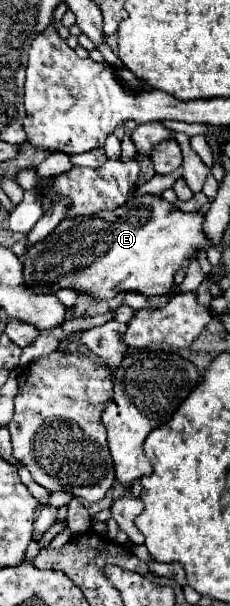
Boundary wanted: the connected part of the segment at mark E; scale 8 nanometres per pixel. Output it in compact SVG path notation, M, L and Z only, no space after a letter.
M156 195L132 197L126 205L114 211L102 211L90 217L74 217L64 219L50 233L50 237L38 241L26 249L20 257L24 263L24 281L26 285L40 287L46 285L50 291L58 289L74 289L78 293L86 293L88 297L102 301L116 297L118 293L140 293L144 297L164 295L172 287L172 277L176 269L188 269L192 261L192 253L196 247L208 249L210 243L202 233L204 215L200 213L180 213L172 203Z

